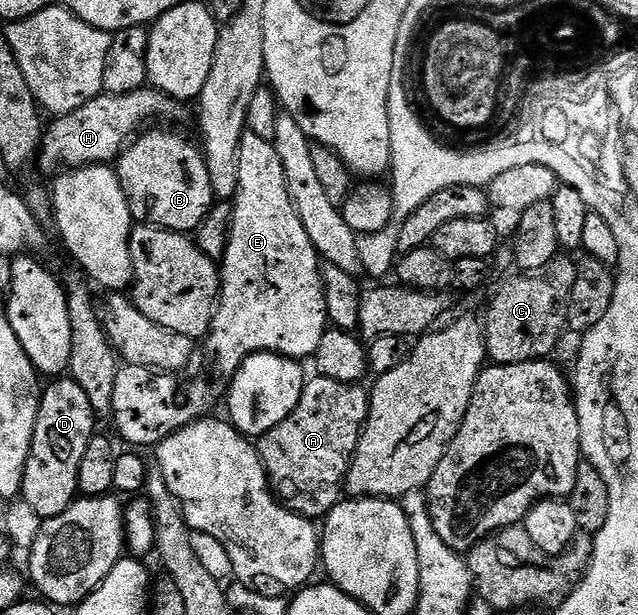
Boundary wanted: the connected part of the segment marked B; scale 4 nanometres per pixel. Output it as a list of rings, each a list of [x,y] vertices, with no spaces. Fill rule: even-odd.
[[[156,127],[145,128],[135,140],[124,146],[115,166],[132,220],[169,229],[172,233],[191,234],[206,219],[214,204],[204,154],[182,134],[152,128]]]

